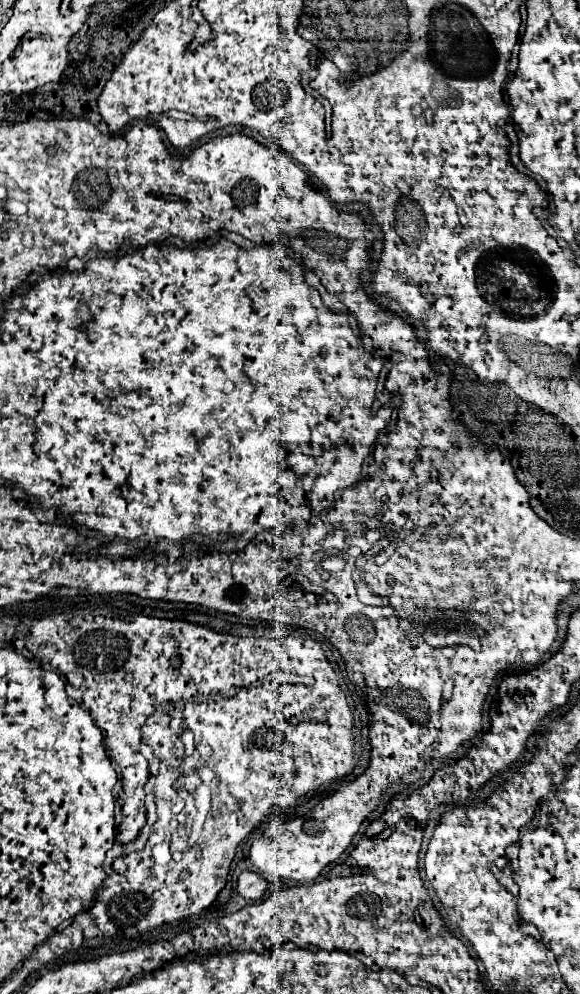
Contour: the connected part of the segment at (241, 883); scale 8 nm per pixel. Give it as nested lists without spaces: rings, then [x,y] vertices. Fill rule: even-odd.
[[[242,871],[238,877],[238,893],[244,899],[260,899],[266,891],[266,879],[260,873],[254,871]]]

